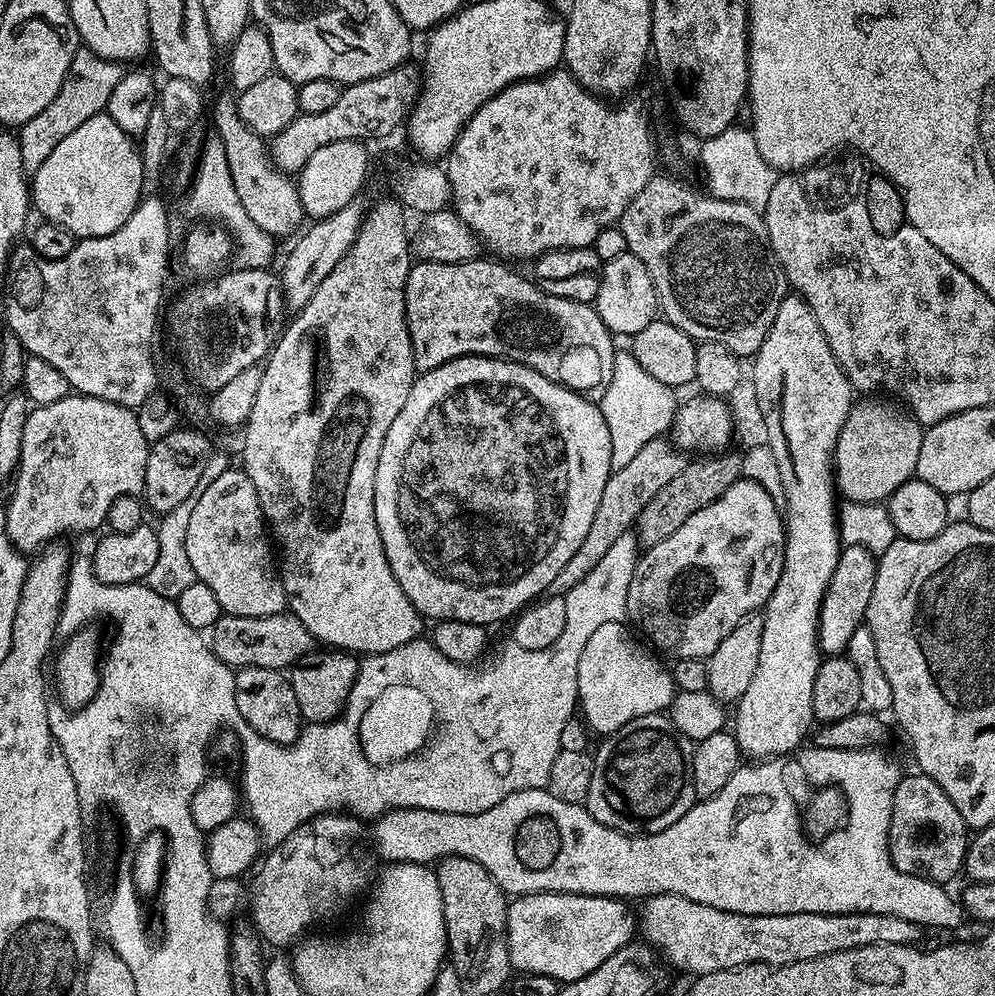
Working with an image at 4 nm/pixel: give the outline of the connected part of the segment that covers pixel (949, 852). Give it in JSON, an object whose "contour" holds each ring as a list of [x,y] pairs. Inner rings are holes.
{"contour":[[[923,774],[915,775],[905,775],[898,790],[894,790],[888,849],[898,870],[933,882],[948,882],[955,872],[959,873],[963,869],[970,829],[962,814],[958,814],[958,806],[946,798],[938,782]]]}

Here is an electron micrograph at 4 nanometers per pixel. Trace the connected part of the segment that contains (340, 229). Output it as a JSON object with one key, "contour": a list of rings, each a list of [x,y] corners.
{"contour":[[[361,199],[352,200],[337,214],[324,216],[315,221],[297,237],[296,243],[287,254],[282,270],[279,269],[280,288],[284,291],[283,305],[290,309],[291,313],[297,313],[304,309],[306,303],[314,296],[315,290],[334,266],[348,253],[350,246],[356,241],[357,232],[361,228],[361,222],[366,215],[366,206]]]}

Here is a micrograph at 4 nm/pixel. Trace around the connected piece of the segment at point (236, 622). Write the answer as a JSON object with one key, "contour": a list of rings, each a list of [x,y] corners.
{"contour":[[[287,611],[258,618],[224,614],[210,630],[210,647],[216,659],[233,670],[250,666],[288,670],[296,661],[313,651],[314,641],[310,630],[306,630],[300,619]]]}

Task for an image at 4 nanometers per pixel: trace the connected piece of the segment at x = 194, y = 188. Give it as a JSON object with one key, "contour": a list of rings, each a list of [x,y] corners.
{"contour":[[[214,134],[209,135],[208,141],[203,141],[202,151],[198,157],[194,179],[191,181],[188,194],[188,200],[200,218],[208,222],[222,222],[228,235],[234,241],[234,260],[239,267],[268,268],[271,265],[277,241],[270,234],[266,234],[266,230],[259,228],[250,218],[250,214],[246,214],[242,202],[238,202],[238,190],[234,190],[234,182],[230,178],[226,150],[220,139]]]}

